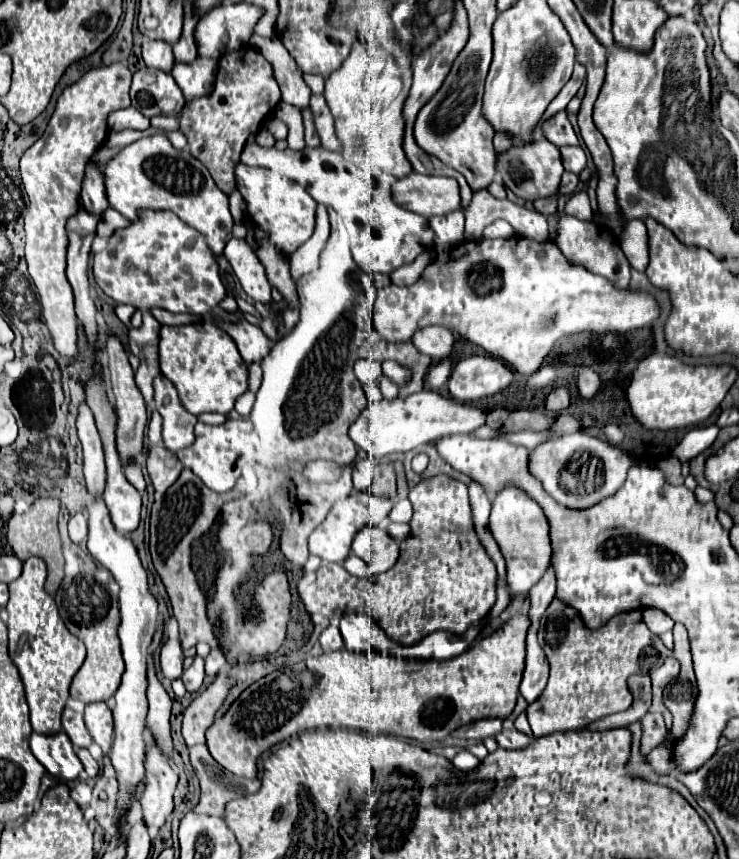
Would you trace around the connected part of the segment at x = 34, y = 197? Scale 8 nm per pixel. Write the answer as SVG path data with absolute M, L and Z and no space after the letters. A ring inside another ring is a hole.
M122 61L106 65L106 67L94 67L88 73L84 73L76 83L72 83L68 89L62 91L62 95L56 101L56 109L48 121L44 135L20 159L20 175L22 175L22 183L26 189L26 195L28 195L28 213L24 217L26 239L24 253L28 273L36 285L36 291L40 297L40 307L42 307L42 319L50 329L50 335L54 339L54 347L58 353L62 353L64 357L70 357L70 359L76 357L76 313L74 313L72 287L66 279L66 253L68 253L66 223L80 209L78 203L80 203L86 163L106 143L106 137L110 133L108 115L116 109L130 107L130 95L128 95L130 79L132 79L132 71Z

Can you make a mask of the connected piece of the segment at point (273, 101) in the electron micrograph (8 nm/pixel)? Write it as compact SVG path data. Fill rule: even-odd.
M246 47L242 51L226 53L218 63L214 91L208 97L194 99L188 103L178 115L180 131L186 135L190 153L202 161L216 181L216 185L230 195L236 189L234 167L240 161L242 147L252 131L264 121L264 117L274 111L280 103L280 89L272 75L270 63L254 51L254 47Z

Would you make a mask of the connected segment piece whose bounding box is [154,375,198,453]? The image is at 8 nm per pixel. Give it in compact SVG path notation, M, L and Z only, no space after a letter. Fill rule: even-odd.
M158 375L158 379L154 379L154 391L156 409L164 419L162 423L164 445L174 453L184 447L190 447L190 443L194 443L194 425L198 417L192 415L180 403L176 387L164 375Z

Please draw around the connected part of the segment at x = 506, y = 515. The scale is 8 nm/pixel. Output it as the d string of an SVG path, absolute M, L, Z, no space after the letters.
M506 487L492 501L490 531L506 559L510 595L528 593L534 587L534 583L538 583L550 567L552 549L550 549L548 523L542 509L524 491L518 491L516 487Z

